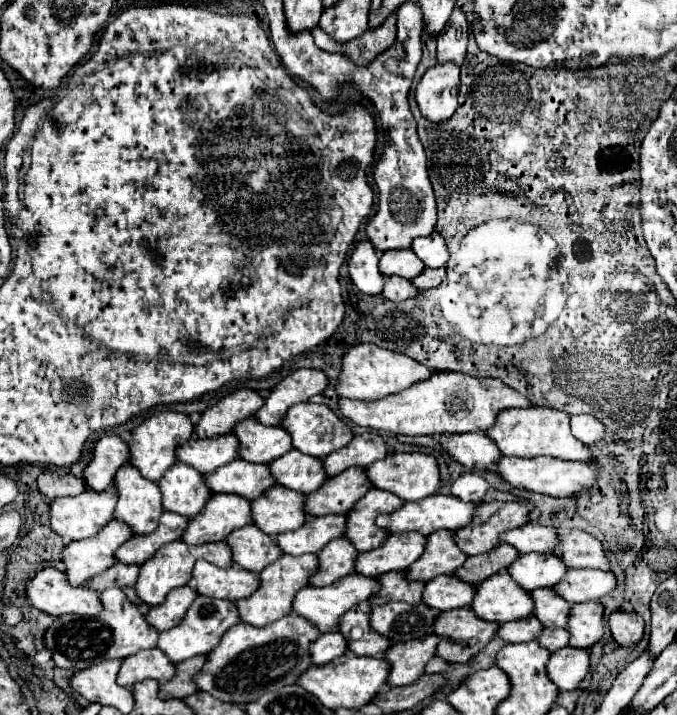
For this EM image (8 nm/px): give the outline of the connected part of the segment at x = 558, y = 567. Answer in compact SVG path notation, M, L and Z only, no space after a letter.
M527 553L521 555L507 571L521 587L535 591L539 587L555 587L563 579L567 567L553 553Z

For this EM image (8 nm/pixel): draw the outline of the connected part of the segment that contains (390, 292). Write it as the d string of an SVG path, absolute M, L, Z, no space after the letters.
M391 275L385 279L385 287L383 287L383 297L389 301L405 301L409 297L415 297L419 291L415 289L415 285L407 279L401 279L399 275Z

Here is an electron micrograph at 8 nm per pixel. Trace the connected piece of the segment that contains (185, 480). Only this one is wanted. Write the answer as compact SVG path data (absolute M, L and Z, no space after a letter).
M175 463L161 477L159 487L163 495L163 507L187 519L191 515L199 515L213 495L203 475L185 463Z

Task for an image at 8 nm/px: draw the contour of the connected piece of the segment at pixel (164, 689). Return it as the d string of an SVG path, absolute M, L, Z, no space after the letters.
M197 655L193 659L187 659L183 663L177 663L177 673L171 681L161 683L159 687L159 695L163 699L185 699L193 693L199 691L197 683L195 683L195 675L201 671L201 667L205 665L205 655Z

